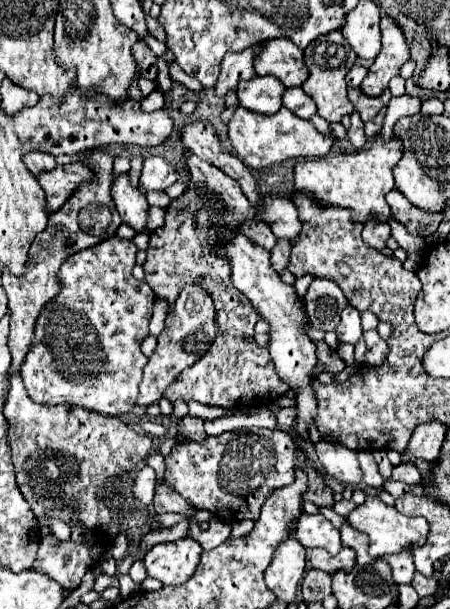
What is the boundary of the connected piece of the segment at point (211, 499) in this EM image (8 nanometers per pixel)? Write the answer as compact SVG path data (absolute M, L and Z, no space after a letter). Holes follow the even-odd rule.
M253 428L253 434L249 430L237 430L221 436L207 436L205 444L179 444L165 458L165 484L179 492L193 508L205 508L225 522L247 518L257 520L267 496L295 480L293 468L297 464L297 456L301 456L301 468L309 474L309 490L305 498L317 506L333 506L331 488L323 484L315 466L305 458L303 452L299 452L291 434L285 430ZM245 438L251 440L249 446Z

